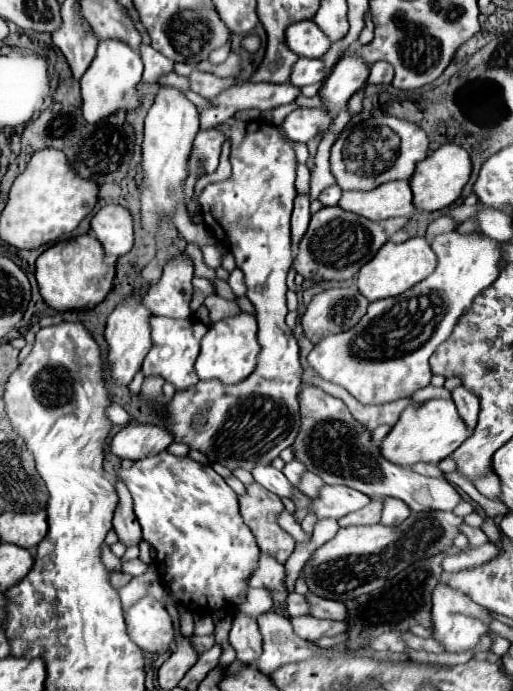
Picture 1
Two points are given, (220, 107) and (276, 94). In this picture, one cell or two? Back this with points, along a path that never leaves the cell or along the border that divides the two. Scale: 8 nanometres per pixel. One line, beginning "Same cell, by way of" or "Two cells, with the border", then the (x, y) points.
Same cell, by way of (272, 103)

